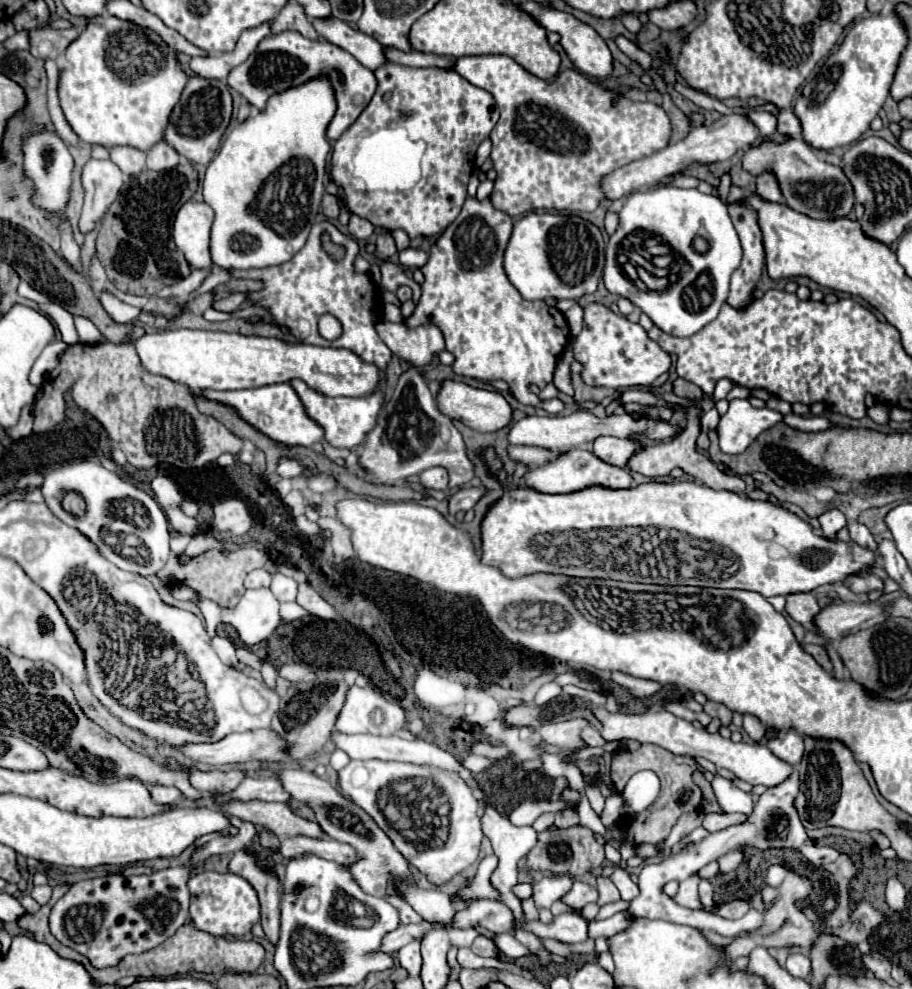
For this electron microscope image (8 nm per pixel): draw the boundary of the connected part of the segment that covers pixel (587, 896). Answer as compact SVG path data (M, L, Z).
M573 882L573 888L561 898L569 908L573 910L581 910L583 906L595 902L599 898L597 894L597 888L585 884L585 882Z

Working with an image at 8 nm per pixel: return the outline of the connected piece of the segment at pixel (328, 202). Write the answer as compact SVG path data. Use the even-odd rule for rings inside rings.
M325 194L325 196L323 196L323 202L321 202L321 210L323 210L323 214L325 214L329 220L335 220L335 218L339 216L337 198L331 196L331 194Z

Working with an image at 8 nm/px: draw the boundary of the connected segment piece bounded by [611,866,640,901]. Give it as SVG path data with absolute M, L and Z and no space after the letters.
M619 866L615 868L611 880L617 886L622 900L631 901L640 893L638 885L636 883L634 884L629 873L625 870L621 870Z

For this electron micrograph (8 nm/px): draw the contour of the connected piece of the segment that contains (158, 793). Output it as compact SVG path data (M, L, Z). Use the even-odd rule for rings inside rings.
M155 788L155 790L149 790L153 802L157 804L173 804L175 800L179 800L183 794L177 790L177 788Z

